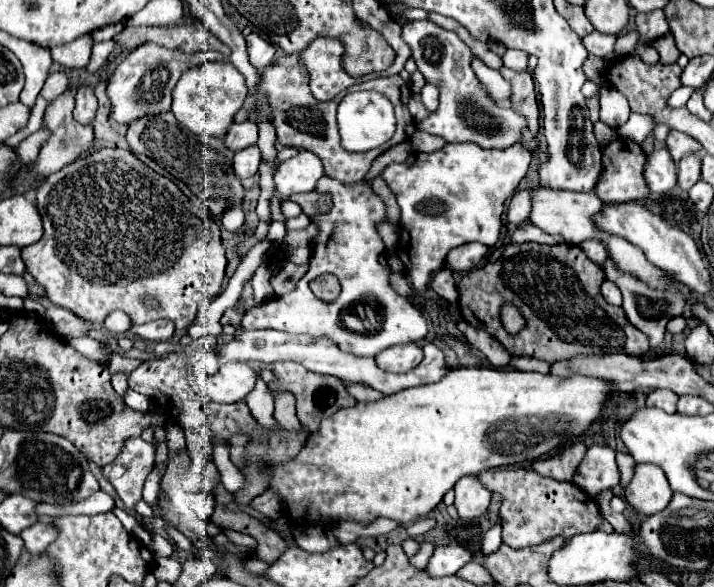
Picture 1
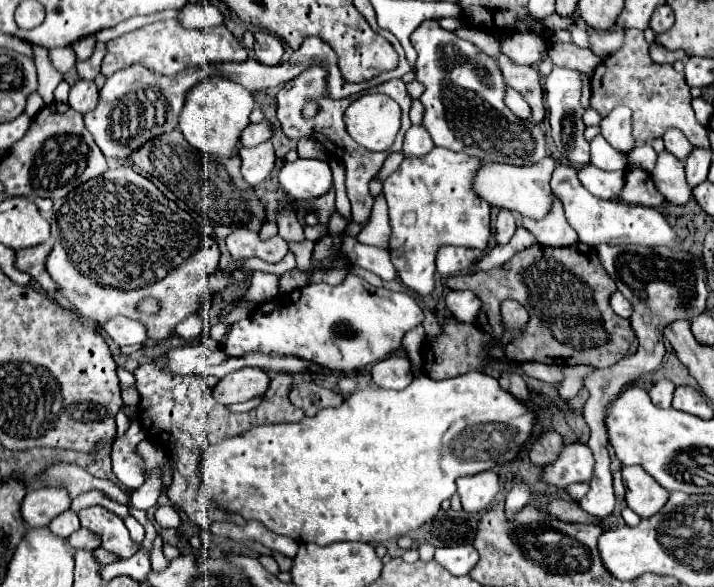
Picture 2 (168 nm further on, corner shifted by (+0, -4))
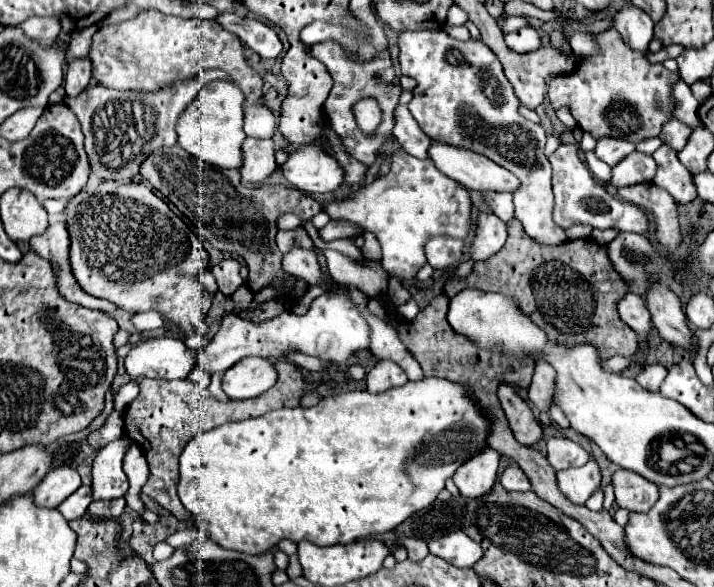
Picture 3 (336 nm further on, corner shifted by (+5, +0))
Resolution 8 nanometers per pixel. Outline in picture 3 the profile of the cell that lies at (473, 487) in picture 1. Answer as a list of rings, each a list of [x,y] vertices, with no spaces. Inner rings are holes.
[[[485,447],[455,471],[453,483],[459,487],[465,499],[475,499],[491,491],[497,479],[499,459],[501,455],[495,449]]]

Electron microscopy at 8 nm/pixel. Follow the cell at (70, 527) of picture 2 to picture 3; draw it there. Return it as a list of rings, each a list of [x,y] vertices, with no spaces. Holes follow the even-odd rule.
[[[81,485],[73,495],[69,495],[61,505],[59,505],[59,511],[63,513],[63,517],[67,521],[71,519],[79,519],[85,515],[87,507],[91,505],[93,501],[93,491],[91,491],[91,485]]]

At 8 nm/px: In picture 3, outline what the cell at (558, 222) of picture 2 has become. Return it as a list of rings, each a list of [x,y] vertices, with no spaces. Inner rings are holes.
[[[443,29],[437,31],[407,31],[399,35],[399,65],[401,73],[409,75],[417,81],[413,89],[413,99],[409,109],[417,119],[423,133],[431,139],[441,139],[455,147],[463,147],[475,153],[481,153],[505,167],[521,181],[517,191],[513,193],[515,201],[515,217],[523,223],[525,233],[537,243],[559,245],[567,241],[565,231],[553,223],[553,193],[551,193],[551,165],[545,159],[545,129],[537,123],[531,123],[519,115],[519,99],[513,93],[511,83],[503,75],[503,67],[497,55],[481,41],[457,41],[449,37]]]

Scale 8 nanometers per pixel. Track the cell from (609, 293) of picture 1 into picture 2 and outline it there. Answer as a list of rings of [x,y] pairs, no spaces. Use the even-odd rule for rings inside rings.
[[[618,291],[612,295],[610,305],[612,305],[614,313],[616,313],[616,315],[620,315],[620,317],[624,317],[624,319],[628,319],[628,317],[630,317],[630,313],[632,313],[632,305],[630,305],[630,303],[624,299],[624,295],[620,295]]]

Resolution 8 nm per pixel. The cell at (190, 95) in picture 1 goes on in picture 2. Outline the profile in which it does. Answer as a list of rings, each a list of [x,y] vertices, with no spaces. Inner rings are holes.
[[[220,75],[206,77],[188,91],[188,99],[180,113],[180,131],[196,149],[210,155],[230,157],[238,147],[240,133],[248,125],[248,115],[252,113],[254,105],[256,103],[252,99],[252,93],[240,83]]]

